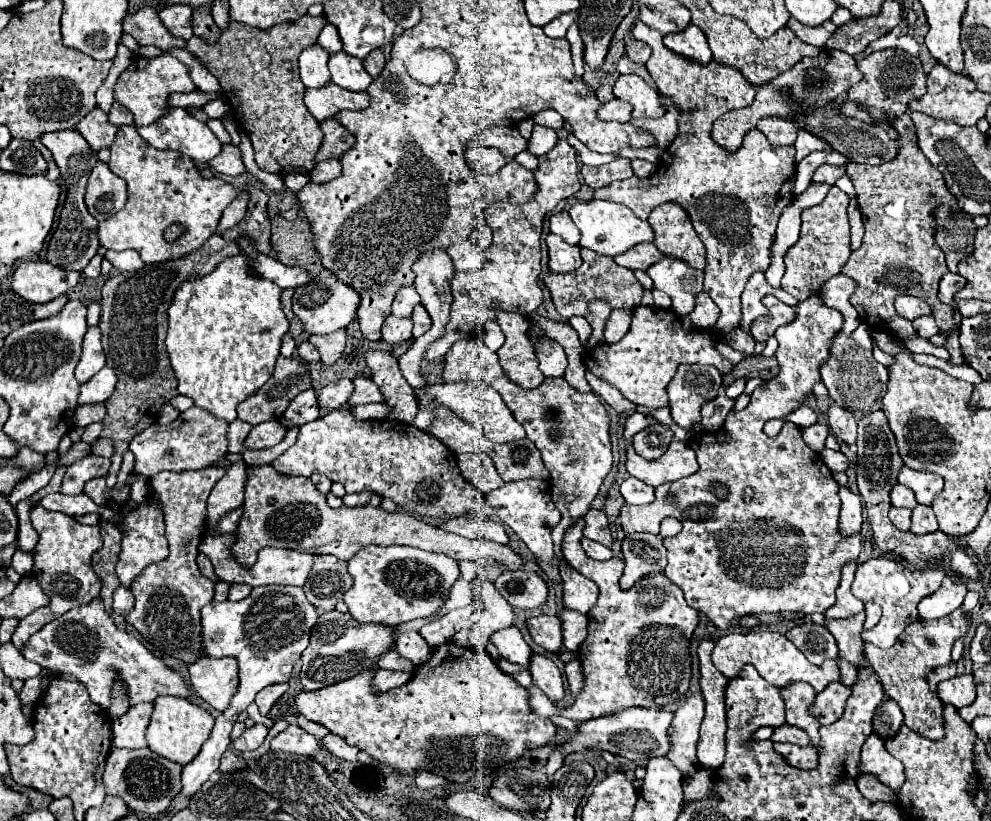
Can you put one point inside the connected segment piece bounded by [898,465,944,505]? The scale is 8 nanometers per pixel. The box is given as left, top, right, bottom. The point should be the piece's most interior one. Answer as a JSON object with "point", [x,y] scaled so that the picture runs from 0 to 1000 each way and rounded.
{"point":[934,592]}

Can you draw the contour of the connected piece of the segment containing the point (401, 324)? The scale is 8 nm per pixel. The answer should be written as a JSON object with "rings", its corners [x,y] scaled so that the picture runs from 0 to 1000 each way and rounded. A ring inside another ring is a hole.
{"rings":[[[392,384],[385,396],[385,415],[394,420],[406,420],[414,413],[416,413],[416,389],[400,389]]]}

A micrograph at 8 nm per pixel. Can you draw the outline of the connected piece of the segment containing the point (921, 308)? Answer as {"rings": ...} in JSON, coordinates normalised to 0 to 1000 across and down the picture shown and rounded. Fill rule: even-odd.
{"rings":[[[904,362],[904,379],[906,379],[906,384],[910,384],[912,389],[918,389],[918,391],[940,381],[938,374],[926,362]]]}

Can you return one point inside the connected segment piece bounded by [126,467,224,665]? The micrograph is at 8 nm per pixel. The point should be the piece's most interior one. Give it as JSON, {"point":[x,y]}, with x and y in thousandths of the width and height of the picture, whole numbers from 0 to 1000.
{"point":[171,725]}

